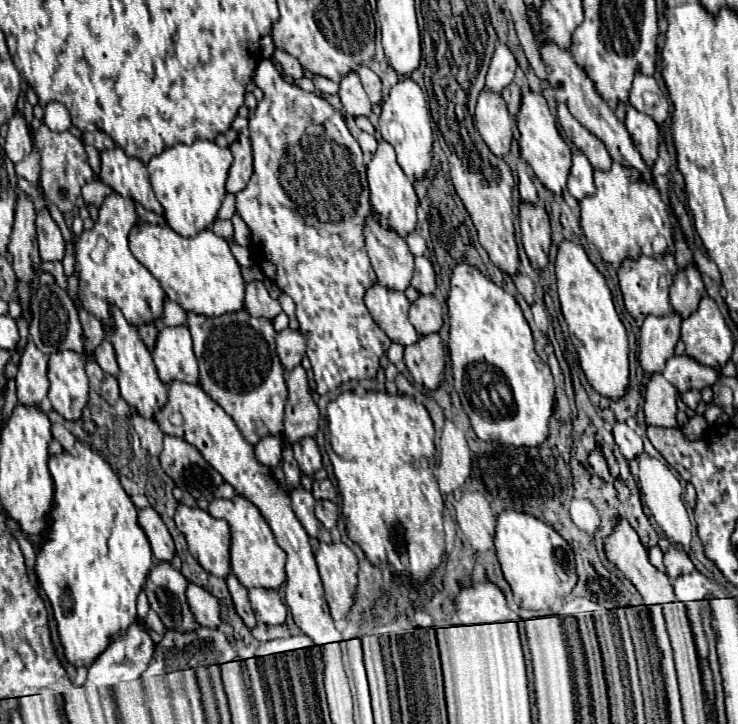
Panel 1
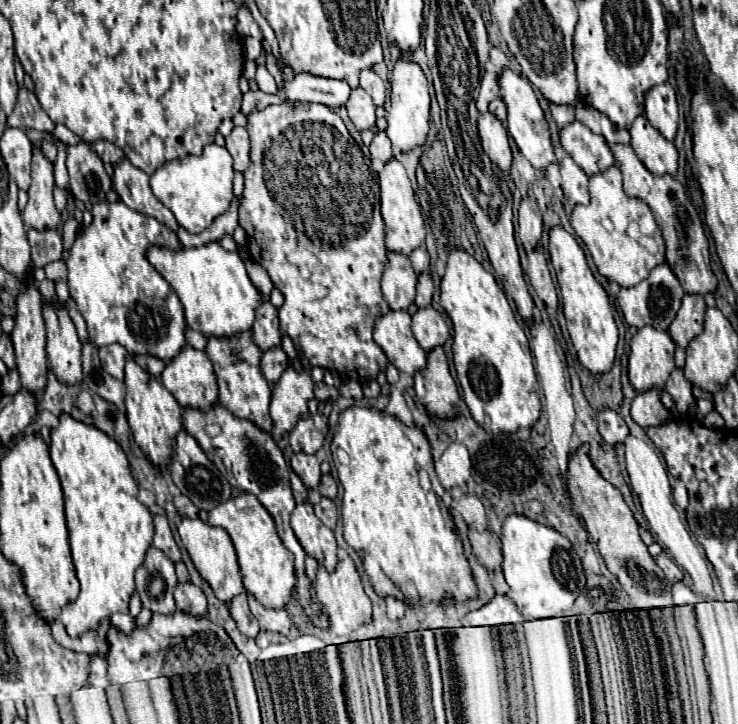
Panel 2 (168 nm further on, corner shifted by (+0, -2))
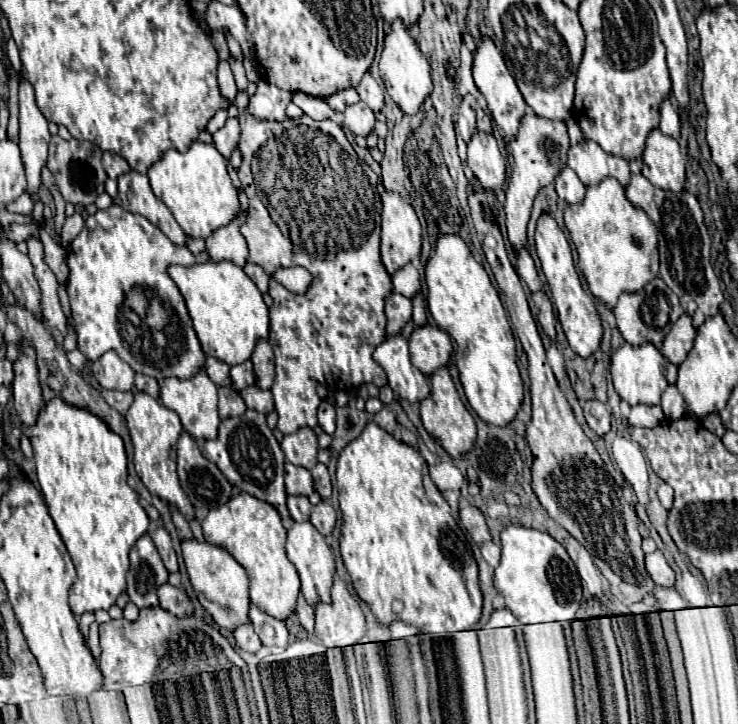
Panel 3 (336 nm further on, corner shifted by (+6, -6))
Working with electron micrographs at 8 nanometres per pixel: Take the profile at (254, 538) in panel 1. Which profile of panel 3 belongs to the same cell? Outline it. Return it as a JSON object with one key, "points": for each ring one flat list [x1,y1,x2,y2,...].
{"points":[[239,493,225,505,211,509,201,527,207,543,227,549,245,567,251,581,249,591,253,605,281,621,295,613,295,603,299,597,299,575,285,555,287,529,283,527,281,517,273,505,249,493]]}

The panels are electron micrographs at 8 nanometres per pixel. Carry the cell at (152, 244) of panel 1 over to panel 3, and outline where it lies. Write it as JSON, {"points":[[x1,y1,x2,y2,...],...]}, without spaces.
{"points":[[207,261,193,267,173,265,169,267,169,275,185,297,197,337,209,357,227,365,239,365,251,359,251,353,261,339,269,337,269,307,257,285,239,265,231,261]]}

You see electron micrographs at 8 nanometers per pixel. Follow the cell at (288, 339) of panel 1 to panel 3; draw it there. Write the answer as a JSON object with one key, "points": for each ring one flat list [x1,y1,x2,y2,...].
{"points":[[245,361,241,365,233,365,229,369,229,379,231,379,231,389,243,391,245,387,255,385,255,375,253,375,253,363]]}

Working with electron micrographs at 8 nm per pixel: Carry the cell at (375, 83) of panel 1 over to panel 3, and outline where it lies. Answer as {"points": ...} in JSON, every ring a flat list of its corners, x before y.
{"points":[[365,73,361,83,357,85,357,93,361,97,361,101,365,101,375,113,381,111,383,107,383,97,385,97,385,91,379,87,379,83,371,77,371,73]]}

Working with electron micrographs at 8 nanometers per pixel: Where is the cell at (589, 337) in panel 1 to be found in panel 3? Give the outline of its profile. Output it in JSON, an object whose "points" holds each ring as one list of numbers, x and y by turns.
{"points":[[543,213,537,219,535,249,537,249,537,255,541,259,541,269,543,269,543,273,547,277,547,285,551,289,553,305,557,309,561,327,563,327,563,331,567,335,567,341,569,341,571,349,577,351,577,355,581,355,581,357,593,355,593,351,597,351,599,345,601,345,601,335,603,335,601,319,597,315,593,299,581,287,579,275,575,271,575,265,573,265,573,255,571,255,569,241,567,241,565,233,559,229,559,225,555,223,555,219,549,213]]}

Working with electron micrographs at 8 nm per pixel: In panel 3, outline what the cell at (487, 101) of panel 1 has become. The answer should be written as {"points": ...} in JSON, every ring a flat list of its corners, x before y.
{"points":[[477,131,471,137,467,145,467,167,489,191,499,191,505,183,505,159,501,157,493,135]]}

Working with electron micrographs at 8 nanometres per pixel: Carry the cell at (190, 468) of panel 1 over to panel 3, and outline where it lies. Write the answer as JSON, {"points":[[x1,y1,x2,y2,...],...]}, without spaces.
{"points":[[187,431,181,433,179,443,177,443,177,473,179,473,181,487,185,489,187,497,195,505,195,509,213,509,213,507,225,505,231,499,231,491,233,491,231,483,221,475,221,471,215,463,209,463,201,455,199,443]]}

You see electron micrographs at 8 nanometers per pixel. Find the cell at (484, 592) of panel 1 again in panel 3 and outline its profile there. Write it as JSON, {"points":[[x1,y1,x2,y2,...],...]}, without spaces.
{"points":[[509,609,493,611,493,615,491,615,489,623,487,623,487,627,509,627,509,625,517,625,517,619]]}

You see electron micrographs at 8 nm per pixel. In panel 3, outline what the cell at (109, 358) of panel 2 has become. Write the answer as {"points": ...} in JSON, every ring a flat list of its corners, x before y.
{"points":[[107,351,93,363,93,377,103,389,115,389,115,391,131,391,135,371,115,353]]}

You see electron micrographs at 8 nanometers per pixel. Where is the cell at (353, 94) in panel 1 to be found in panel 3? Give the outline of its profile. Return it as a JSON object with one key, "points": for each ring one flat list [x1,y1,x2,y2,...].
{"points":[[355,103,355,105,349,105,343,113,345,117,345,127,353,133,353,135,363,135,367,137,371,131,373,131,373,125,375,125,375,115,373,111,363,103]]}

